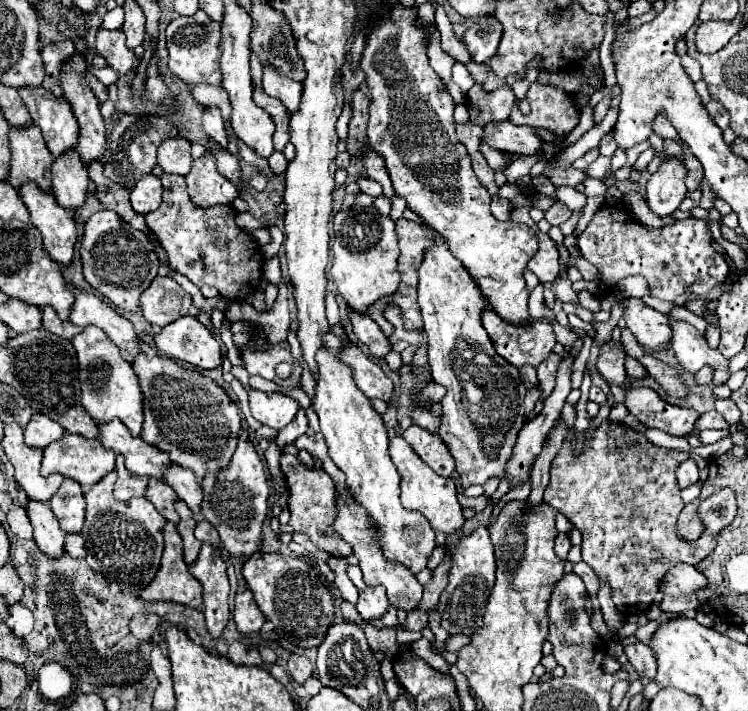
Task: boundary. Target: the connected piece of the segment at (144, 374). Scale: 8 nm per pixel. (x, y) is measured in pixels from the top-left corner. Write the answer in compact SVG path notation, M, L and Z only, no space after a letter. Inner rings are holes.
M138 354L132 362L144 394L142 440L166 452L178 466L190 468L198 480L228 466L240 432L238 406L208 376L176 364L166 356Z

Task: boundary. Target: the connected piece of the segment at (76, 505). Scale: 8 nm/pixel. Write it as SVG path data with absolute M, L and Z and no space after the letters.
M64 478L58 492L50 498L50 508L52 508L54 516L58 518L60 528L64 532L80 532L82 530L86 502L84 502L82 486L76 480Z

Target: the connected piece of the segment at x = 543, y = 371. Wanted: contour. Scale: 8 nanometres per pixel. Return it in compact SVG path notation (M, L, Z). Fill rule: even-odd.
M552 352L552 354L550 354L544 362L540 362L538 368L536 368L536 370L538 370L538 382L540 382L540 386L542 386L542 400L548 398L548 394L550 394L552 388L554 388L556 370L558 370L560 362L562 362L562 354Z

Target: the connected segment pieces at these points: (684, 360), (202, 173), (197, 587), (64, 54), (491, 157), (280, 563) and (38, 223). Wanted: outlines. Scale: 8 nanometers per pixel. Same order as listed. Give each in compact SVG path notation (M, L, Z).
M670 320L670 322L674 328L672 350L676 352L676 358L682 370L694 374L704 364L710 364L716 372L714 384L724 384L730 378L730 374L726 372L728 360L718 350L708 348L706 340L694 330L694 326L688 326L686 322L676 322L676 320Z
M208 152L194 160L192 170L186 174L186 186L190 200L200 208L230 204L238 196L236 186L216 170L214 158Z
M172 522L164 526L164 554L160 562L160 570L156 572L154 580L140 592L144 600L172 600L180 604L188 604L192 608L202 606L202 584L188 572L188 564L182 560L182 538Z
M72 40L52 42L52 44L48 44L48 46L42 46L42 50L40 50L42 60L44 60L44 82L42 82L42 86L44 86L46 90L50 90L52 94L64 96L62 90L60 90L58 72L60 72L62 60L68 58L68 56L72 56L72 52L74 52Z
M484 144L480 146L480 150L492 170L504 170L512 162L512 154L502 154L500 150L492 150L490 146L484 146Z
M258 552L244 562L242 574L256 604L264 616L274 622L274 630L280 638L302 648L318 646L324 640L328 626L334 622L334 598L332 592L318 582L316 572L302 558L282 556L278 552Z
M36 182L20 186L20 198L30 212L32 224L40 230L44 250L48 250L50 258L58 264L70 264L78 238L72 214L66 208L60 208L52 192L44 192Z

